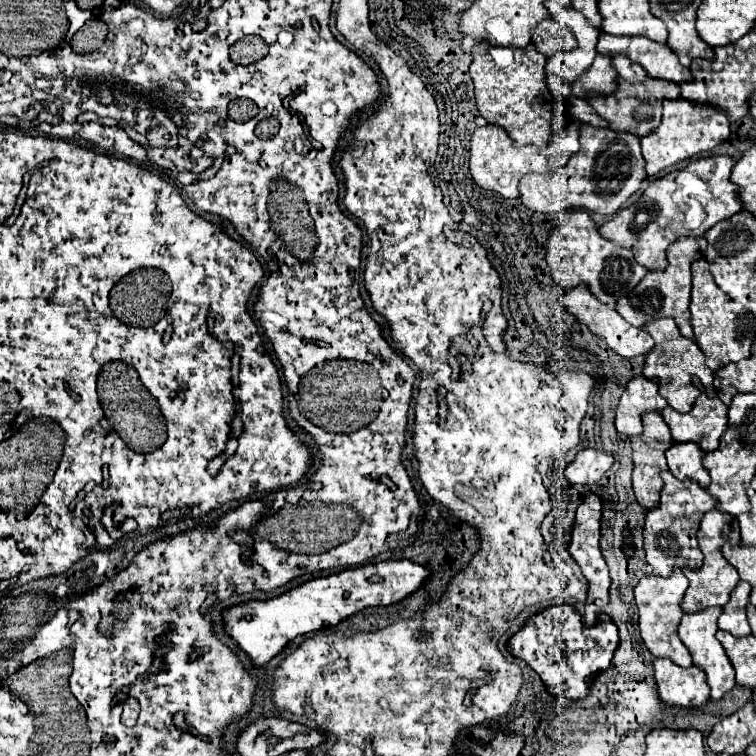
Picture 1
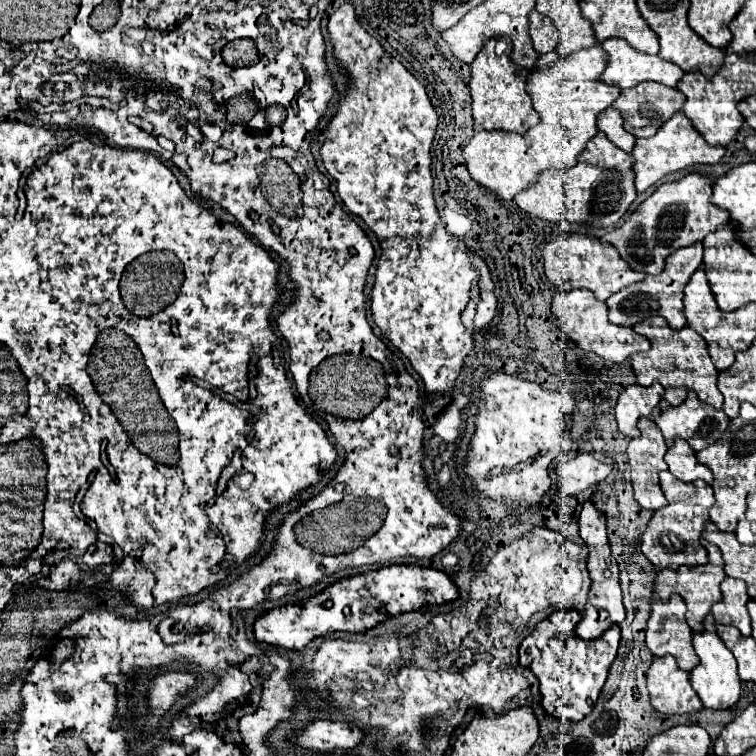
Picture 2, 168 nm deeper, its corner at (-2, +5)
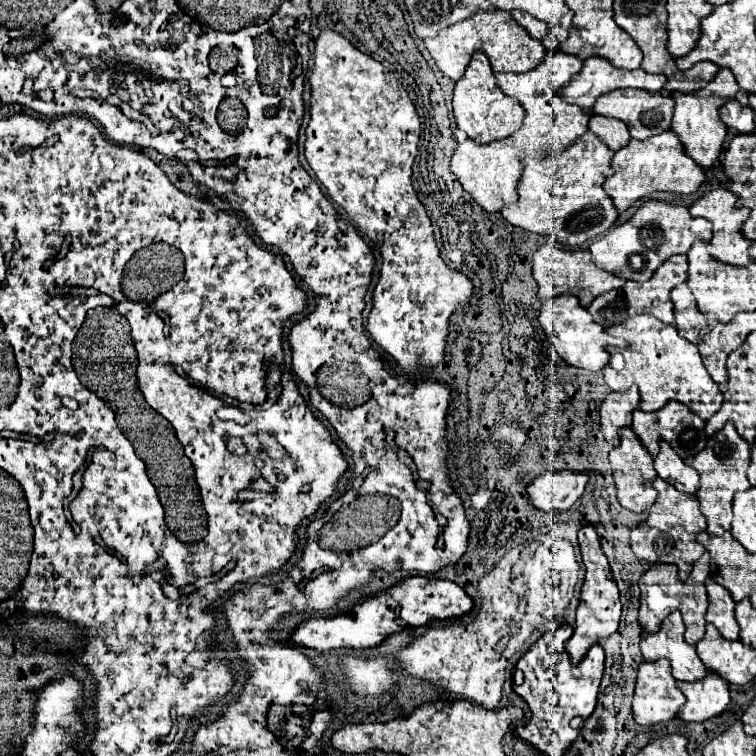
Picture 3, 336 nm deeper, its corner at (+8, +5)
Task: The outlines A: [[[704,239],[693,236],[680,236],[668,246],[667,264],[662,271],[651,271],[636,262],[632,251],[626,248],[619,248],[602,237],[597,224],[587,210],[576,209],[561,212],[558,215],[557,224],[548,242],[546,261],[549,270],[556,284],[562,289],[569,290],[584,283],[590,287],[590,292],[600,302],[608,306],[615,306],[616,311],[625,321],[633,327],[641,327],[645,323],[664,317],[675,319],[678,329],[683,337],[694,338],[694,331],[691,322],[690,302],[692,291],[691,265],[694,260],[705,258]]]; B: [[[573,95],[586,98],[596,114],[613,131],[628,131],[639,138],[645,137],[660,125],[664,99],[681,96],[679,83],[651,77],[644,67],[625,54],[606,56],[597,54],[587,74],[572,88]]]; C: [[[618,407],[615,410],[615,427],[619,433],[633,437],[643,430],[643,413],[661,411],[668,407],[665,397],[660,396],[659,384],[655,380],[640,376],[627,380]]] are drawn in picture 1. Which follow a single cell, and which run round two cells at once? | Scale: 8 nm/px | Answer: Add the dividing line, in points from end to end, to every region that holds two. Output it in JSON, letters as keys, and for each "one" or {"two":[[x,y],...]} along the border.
{"A":{"two":[[648,271],[634,288],[624,294],[615,305]]},"B":{"two":[[610,57],[610,62],[616,73],[613,90],[609,93],[590,92],[586,98]]},"C":"one"}

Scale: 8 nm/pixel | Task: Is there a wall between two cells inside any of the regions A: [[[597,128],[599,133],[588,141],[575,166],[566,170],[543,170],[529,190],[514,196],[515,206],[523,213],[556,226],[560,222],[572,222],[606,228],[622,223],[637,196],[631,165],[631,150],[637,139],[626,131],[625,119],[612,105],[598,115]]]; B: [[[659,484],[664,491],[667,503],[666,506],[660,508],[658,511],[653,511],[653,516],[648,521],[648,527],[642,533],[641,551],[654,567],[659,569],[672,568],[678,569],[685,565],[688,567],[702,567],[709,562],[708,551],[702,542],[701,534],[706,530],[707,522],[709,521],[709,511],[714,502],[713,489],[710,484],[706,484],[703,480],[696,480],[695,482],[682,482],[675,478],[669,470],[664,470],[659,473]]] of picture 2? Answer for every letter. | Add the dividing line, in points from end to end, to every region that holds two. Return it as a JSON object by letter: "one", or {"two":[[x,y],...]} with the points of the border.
{"A":{"two":[[599,132],[601,131],[620,149],[630,153]]},"B":"one"}

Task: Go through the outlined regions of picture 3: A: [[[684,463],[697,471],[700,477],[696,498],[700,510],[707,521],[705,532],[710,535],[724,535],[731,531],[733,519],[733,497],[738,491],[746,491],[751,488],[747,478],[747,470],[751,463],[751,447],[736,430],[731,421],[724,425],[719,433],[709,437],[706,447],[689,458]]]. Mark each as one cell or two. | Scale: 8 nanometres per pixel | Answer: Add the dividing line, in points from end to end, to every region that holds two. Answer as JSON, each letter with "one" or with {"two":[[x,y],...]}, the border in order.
{"A":"one"}

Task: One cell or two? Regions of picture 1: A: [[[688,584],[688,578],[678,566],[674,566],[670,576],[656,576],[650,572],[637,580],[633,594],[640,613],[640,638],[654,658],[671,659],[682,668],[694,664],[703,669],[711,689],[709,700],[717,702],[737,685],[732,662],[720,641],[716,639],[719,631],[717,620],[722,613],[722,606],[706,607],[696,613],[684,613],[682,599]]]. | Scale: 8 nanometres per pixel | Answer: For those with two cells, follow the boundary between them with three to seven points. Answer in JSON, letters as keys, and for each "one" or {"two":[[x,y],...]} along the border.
{"A":{"two":[[684,613],[678,623],[677,632],[693,663]]}}

